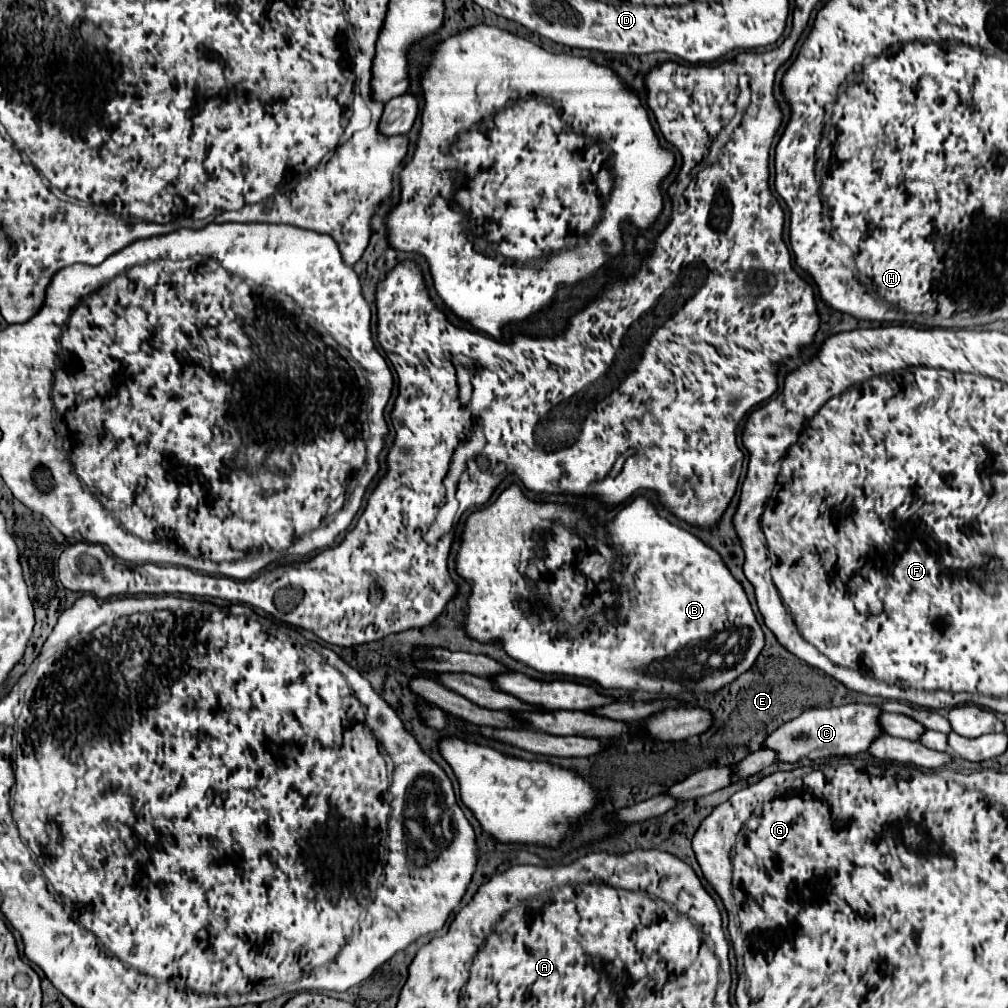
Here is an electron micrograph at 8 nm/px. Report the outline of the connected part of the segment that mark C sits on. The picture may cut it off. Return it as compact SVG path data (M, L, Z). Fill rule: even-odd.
M843 705L831 709L807 709L799 717L787 721L783 727L767 735L767 741L761 749L771 749L779 757L779 763L797 763L797 761L815 761L835 755L857 755L867 751L871 741L881 733L879 713L875 705Z

